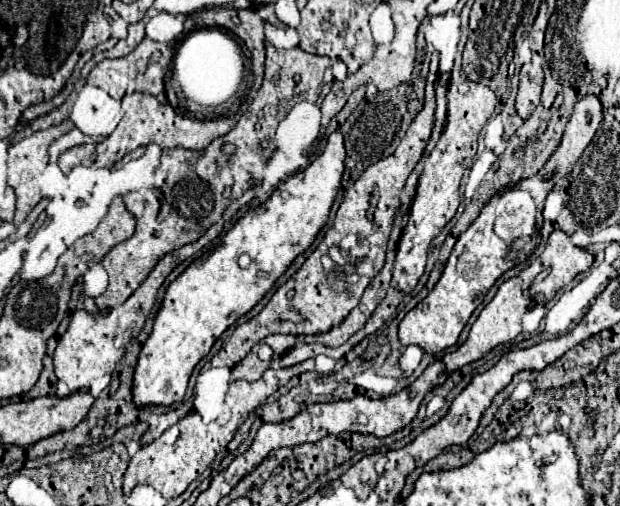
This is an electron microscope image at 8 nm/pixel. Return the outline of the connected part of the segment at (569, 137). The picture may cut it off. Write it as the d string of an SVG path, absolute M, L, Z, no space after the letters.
M594 94L582 96L582 98L576 102L576 106L574 106L574 112L572 112L572 116L570 116L570 120L568 120L568 124L566 124L562 142L560 142L560 146L556 148L556 152L550 156L550 160L544 164L544 168L542 168L536 176L526 178L526 180L522 180L522 182L518 184L520 190L530 192L530 196L532 196L534 202L536 202L536 210L542 210L542 208L544 208L544 200L546 200L548 192L554 188L554 184L556 184L560 178L564 178L566 174L570 174L572 166L574 166L576 160L582 156L582 152L586 150L586 146L588 146L590 140L594 138L596 130L600 128L602 116L604 116L604 110L602 110L600 98L594 96Z

